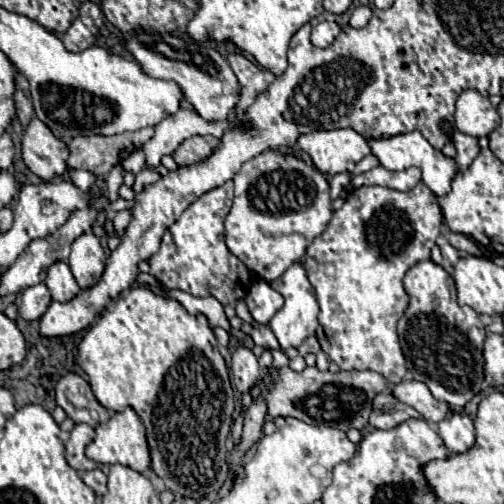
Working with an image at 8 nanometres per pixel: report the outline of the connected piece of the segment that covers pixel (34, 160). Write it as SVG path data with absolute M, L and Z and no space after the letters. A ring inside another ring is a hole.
M32 118L22 136L22 158L24 164L42 180L50 182L56 176L68 172L70 148L66 142L50 132L50 128Z

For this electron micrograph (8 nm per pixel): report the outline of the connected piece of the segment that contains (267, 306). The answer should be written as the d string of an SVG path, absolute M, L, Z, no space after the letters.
M260 280L260 282L254 282L248 292L246 292L246 306L252 314L252 318L258 322L258 324L268 324L270 318L282 308L284 304L284 298L282 294L278 294L268 282Z

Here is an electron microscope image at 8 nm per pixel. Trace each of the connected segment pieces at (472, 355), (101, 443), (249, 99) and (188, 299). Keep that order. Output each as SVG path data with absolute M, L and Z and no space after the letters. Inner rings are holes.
M432 260L418 262L414 268L410 268L404 276L404 288L406 288L406 294L410 296L410 306L398 322L398 336L400 336L400 346L406 358L406 368L414 380L430 388L434 398L448 402L452 408L464 408L482 390L482 382L484 382L486 330L484 330L482 318L472 308L458 304L454 278Z
M132 408L112 414L112 418L104 424L98 424L96 438L86 446L86 456L98 464L124 464L136 472L146 472L150 468L150 452L146 444L146 430L138 420L138 414Z
M232 54L228 56L228 62L232 66L232 70L236 72L242 92L240 92L240 104L234 110L234 114L242 114L244 110L248 110L252 106L252 102L266 92L266 88L276 80L276 76L264 68L254 66L250 60L246 60L240 54Z
M170 292L170 296L174 300L178 300L190 314L204 314L210 322L210 328L224 328L228 334L232 334L232 326L228 322L228 318L224 316L222 304L218 304L218 300L214 298L194 298L186 292Z

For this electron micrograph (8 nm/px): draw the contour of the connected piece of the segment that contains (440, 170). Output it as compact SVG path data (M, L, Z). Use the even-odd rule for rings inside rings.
M408 132L408 134L398 134L386 140L368 140L372 154L378 156L380 164L388 170L404 170L410 166L416 166L422 170L422 182L436 194L436 196L446 196L452 188L452 180L458 174L458 164L454 158L444 156L440 150L432 148L430 142L420 134L420 132Z

